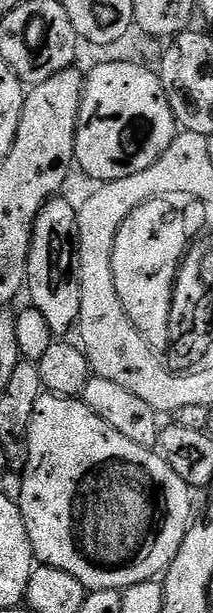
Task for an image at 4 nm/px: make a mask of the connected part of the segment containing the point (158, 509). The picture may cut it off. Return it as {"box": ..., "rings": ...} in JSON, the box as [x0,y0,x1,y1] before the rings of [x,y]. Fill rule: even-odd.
{"box":[17,393,193,592],"rings":[[[50,393],[40,395],[37,405],[33,405],[33,421],[29,425],[25,446],[27,446],[27,468],[23,471],[23,488],[20,489],[19,495],[17,494],[17,502],[19,512],[23,514],[34,558],[40,564],[56,567],[65,573],[75,575],[84,588],[92,592],[105,590],[118,592],[120,589],[143,583],[146,579],[155,579],[166,572],[177,557],[185,533],[193,522],[193,516],[191,516],[193,488],[181,477],[177,477],[177,473],[167,464],[162,454],[156,453],[151,447],[142,447],[140,443],[129,441],[129,437],[117,433],[117,429],[113,429],[113,425],[97,417],[97,413],[93,413],[93,409],[89,409],[82,398]]]}

